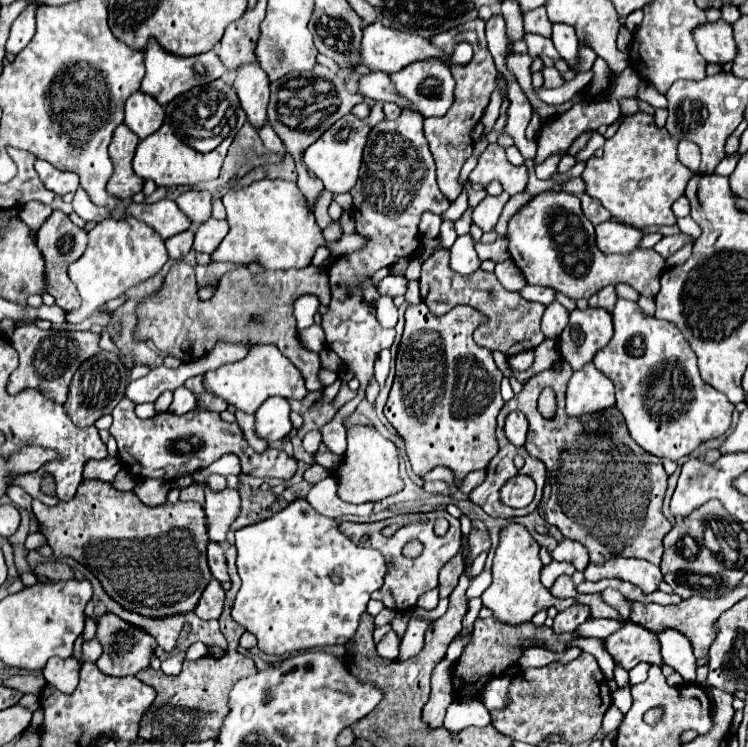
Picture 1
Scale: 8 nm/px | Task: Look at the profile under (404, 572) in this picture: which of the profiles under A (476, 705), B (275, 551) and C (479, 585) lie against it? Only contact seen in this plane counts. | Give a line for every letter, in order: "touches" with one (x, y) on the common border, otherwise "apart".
A: apart
B: touches (387, 576)
C: apart

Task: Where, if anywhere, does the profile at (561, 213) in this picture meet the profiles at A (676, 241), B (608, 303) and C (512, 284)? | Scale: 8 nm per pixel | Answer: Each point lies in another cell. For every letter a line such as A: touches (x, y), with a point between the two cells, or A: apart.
A: touches (659, 254)
B: touches (601, 289)
C: touches (519, 269)

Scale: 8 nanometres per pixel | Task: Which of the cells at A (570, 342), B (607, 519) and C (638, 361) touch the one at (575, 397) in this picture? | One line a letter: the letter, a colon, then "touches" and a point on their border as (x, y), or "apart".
A: touches (582, 365)
B: touches (583, 414)
C: touches (607, 377)

